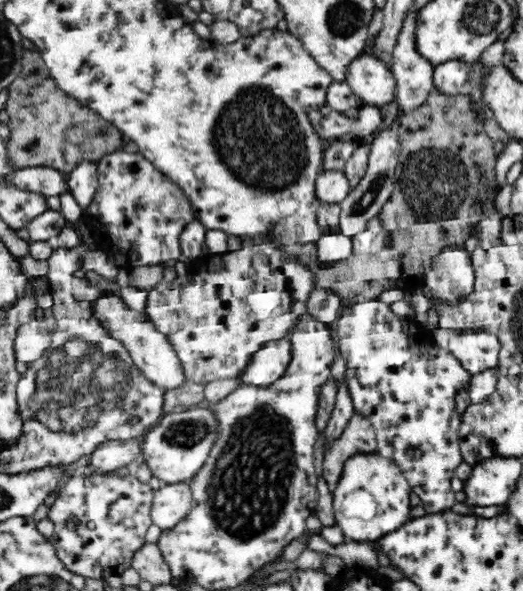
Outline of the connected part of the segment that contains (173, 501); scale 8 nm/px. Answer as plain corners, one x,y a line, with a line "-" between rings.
188,482
162,484
154,491
150,518
162,530
173,528
192,510
192,492

